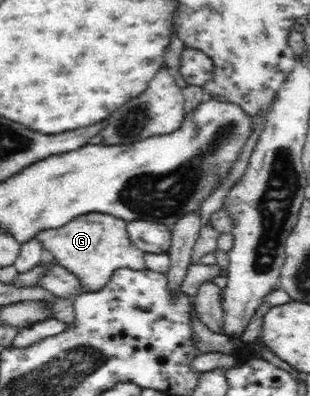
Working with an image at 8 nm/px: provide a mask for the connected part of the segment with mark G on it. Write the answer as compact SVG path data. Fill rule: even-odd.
M86 213L64 227L40 231L36 239L42 245L42 249L53 255L58 265L66 268L80 280L82 293L102 289L117 269L140 271L147 268L144 252L129 238L127 221L108 213Z

